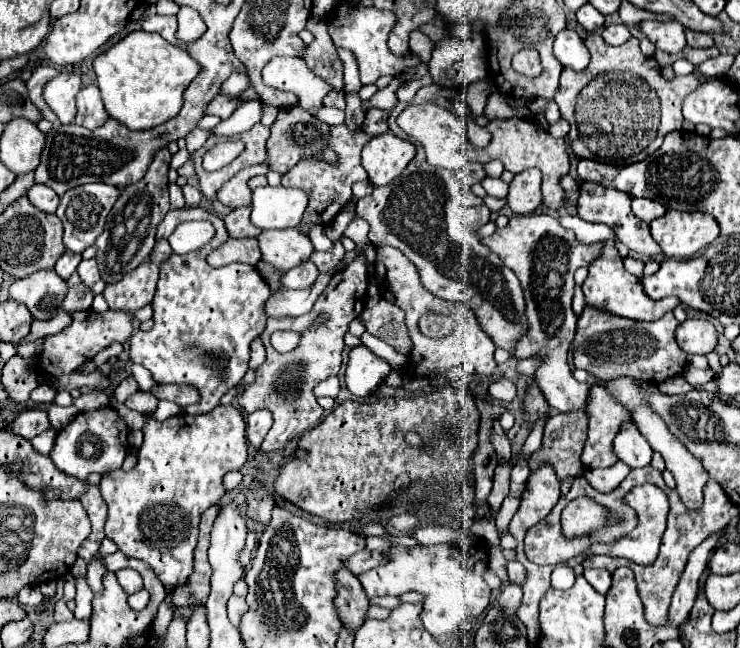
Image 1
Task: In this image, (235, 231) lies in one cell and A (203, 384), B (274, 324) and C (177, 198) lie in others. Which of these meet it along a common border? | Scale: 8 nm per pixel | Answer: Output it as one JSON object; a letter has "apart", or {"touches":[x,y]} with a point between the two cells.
{"A":{"touches":[225,226]},"B":"apart","C":"apart"}

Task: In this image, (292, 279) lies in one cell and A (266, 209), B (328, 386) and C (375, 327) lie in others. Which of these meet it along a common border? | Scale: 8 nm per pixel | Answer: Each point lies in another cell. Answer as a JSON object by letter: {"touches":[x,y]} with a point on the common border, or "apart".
{"A":"apart","B":"apart","C":"apart"}

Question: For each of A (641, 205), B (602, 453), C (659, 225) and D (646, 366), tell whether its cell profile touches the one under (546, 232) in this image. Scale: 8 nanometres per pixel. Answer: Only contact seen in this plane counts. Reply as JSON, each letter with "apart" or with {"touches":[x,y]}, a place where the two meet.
{"A":"apart","B":{"touches":[586,396]},"C":"apart","D":{"touches":[575,330]}}

